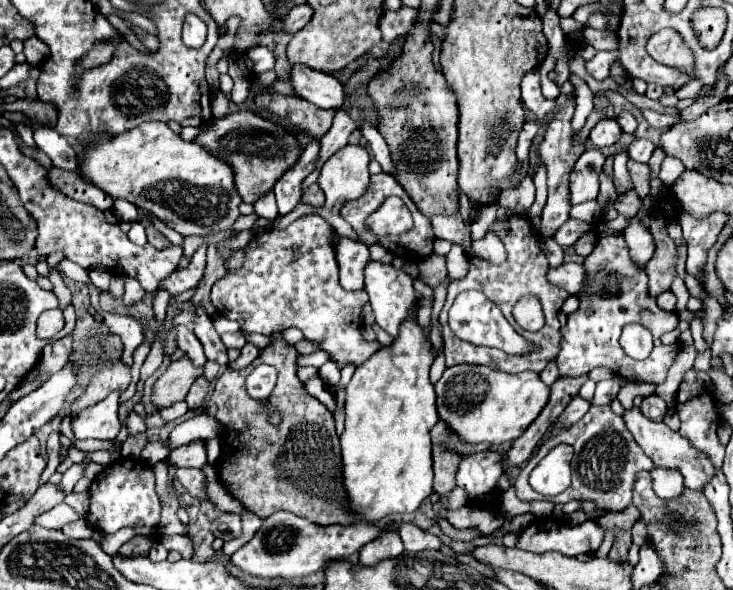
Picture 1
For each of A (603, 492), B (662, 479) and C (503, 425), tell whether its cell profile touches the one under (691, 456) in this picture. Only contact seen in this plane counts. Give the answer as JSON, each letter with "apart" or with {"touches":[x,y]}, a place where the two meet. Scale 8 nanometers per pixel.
{"A":{"touches":[638,443]},"B":{"touches":[681,474]},"C":"apart"}

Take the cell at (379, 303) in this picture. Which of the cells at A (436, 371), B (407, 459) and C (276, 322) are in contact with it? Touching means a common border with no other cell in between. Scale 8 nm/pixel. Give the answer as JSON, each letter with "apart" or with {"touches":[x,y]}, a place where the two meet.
{"A":"apart","B":{"touches":[405,317]},"C":{"touches":[366,293]}}

